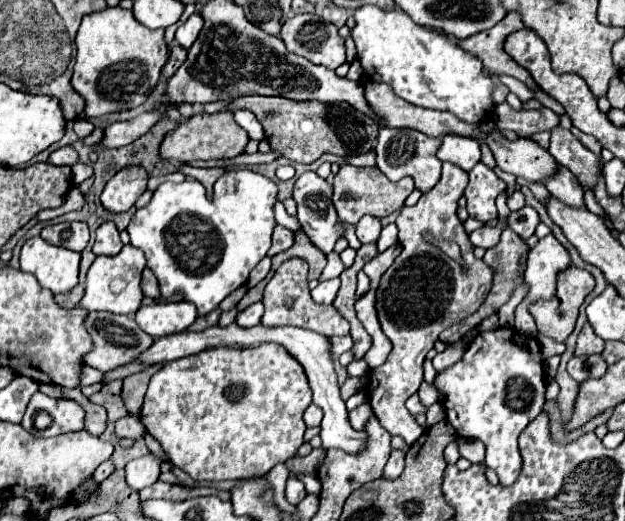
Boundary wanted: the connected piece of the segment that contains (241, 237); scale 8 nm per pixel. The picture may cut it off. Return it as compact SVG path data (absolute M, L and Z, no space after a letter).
M226 171L212 187L206 191L196 179L186 179L184 183L162 183L152 201L138 209L128 225L130 243L144 251L148 267L156 275L162 291L162 299L168 299L174 293L182 293L186 301L194 303L198 315L214 311L222 299L226 299L234 289L242 287L248 281L250 271L264 259L270 249L274 221L274 203L278 187L268 177L256 171Z

